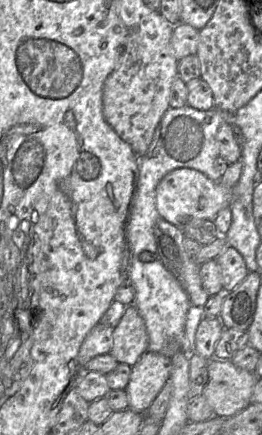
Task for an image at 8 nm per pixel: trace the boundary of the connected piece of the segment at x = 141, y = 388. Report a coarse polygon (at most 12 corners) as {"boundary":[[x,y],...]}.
{"boundary":[[146,351],[132,366],[129,408],[145,414],[169,382],[170,357]]}

